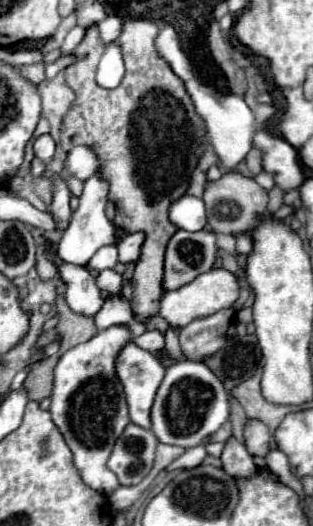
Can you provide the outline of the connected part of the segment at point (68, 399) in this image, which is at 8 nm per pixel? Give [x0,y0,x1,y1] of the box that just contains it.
[50,325,132,495]

